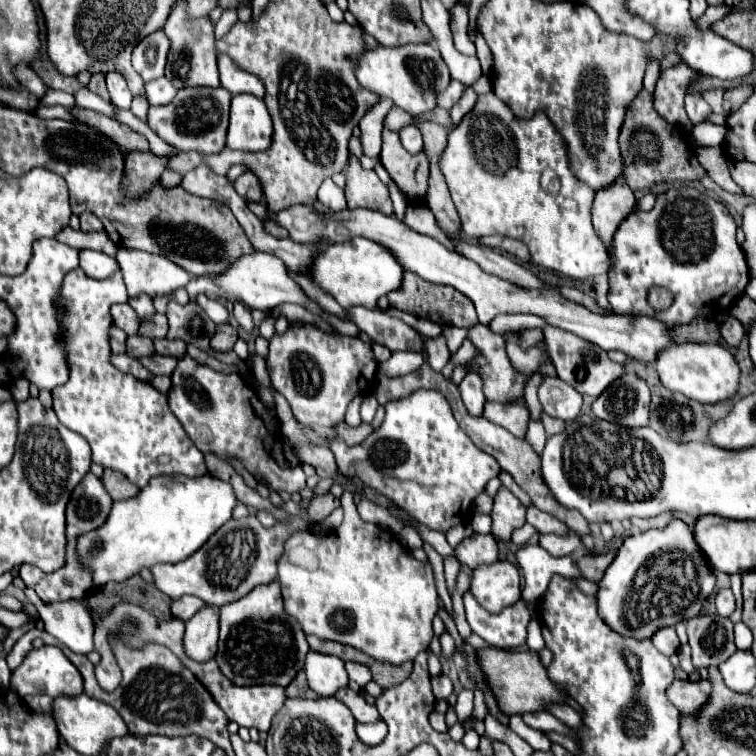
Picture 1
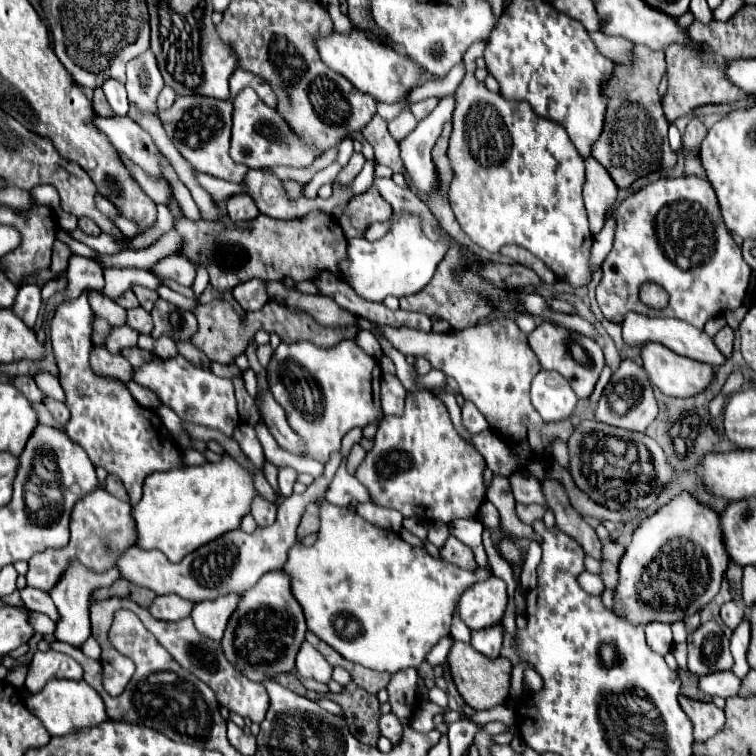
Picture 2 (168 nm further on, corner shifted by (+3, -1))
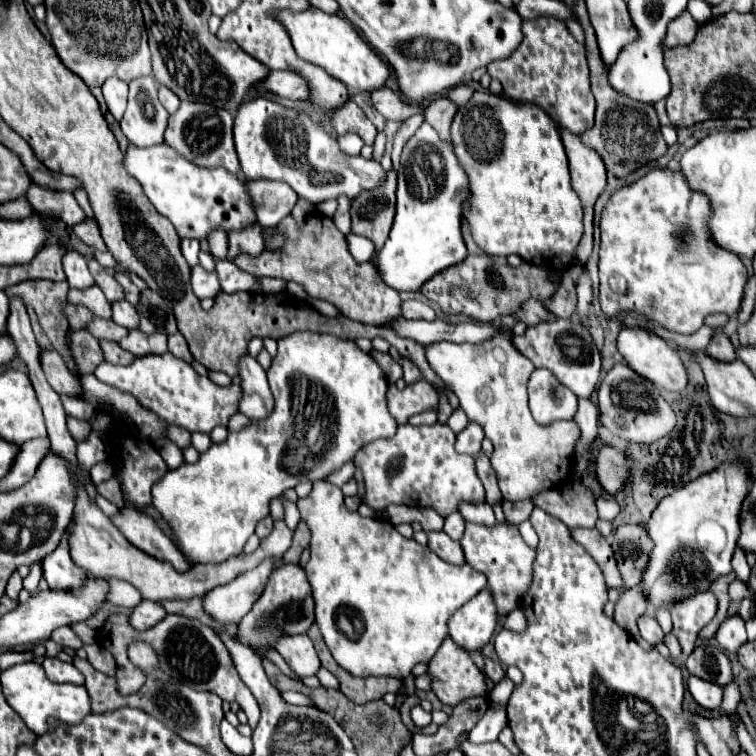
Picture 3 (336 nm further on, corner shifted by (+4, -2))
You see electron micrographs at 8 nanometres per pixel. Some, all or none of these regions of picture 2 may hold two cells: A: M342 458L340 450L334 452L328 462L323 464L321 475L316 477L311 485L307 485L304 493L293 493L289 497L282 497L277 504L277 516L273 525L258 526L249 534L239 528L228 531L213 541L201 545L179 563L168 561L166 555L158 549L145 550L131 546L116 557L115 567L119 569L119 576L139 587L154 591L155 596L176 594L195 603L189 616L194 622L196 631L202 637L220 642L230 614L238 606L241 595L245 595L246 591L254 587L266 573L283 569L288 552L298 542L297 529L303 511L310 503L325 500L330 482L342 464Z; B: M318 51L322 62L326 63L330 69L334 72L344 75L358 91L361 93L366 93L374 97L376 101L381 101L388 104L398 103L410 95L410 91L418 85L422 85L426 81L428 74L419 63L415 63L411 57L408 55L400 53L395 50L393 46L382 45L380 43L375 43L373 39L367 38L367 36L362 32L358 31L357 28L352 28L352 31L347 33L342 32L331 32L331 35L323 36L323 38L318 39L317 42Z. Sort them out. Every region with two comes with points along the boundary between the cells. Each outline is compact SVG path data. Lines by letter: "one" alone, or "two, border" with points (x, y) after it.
A: two, border (240, 596), (229, 592), (216, 598), (200, 600), (195, 604)
B: one

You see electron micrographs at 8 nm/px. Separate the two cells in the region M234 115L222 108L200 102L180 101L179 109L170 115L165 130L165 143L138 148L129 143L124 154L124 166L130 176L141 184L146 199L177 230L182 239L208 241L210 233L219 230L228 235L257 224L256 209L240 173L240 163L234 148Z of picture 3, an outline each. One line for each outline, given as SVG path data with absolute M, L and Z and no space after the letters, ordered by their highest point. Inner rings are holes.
M180 101L179 109L168 118L164 134L165 143L197 166L222 167L232 174L241 175L234 148L233 125L234 115L225 109L200 102Z
M129 143L124 166L141 184L146 199L177 230L182 239L208 241L210 233L219 230L228 235L257 224L256 209L246 189L246 180L225 168L202 168L182 156L169 144L138 148Z

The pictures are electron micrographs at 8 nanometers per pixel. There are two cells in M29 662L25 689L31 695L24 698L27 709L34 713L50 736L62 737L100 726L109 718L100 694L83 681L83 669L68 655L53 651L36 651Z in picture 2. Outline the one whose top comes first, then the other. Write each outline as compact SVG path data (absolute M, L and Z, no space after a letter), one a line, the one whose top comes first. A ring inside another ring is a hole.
M53 648L36 651L31 660L24 683L29 692L41 691L46 683L53 680L83 680L81 665L66 654L53 651Z
M83 680L49 681L41 691L31 692L31 695L25 697L24 704L42 721L43 726L50 732L50 736L56 737L78 734L81 731L98 727L109 718L100 694Z

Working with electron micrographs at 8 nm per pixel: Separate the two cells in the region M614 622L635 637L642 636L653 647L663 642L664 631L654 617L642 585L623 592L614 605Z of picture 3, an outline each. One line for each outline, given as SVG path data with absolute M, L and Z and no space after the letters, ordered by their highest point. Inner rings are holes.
M640 585L629 588L621 594L619 601L614 605L614 622L627 631L628 635L635 637L639 635L637 619L649 609L650 604L644 587Z
M649 609L648 612L645 612L645 614L642 614L637 619L637 627L639 629L639 635L653 647L663 642L664 631L661 630L659 622L655 619L653 610Z

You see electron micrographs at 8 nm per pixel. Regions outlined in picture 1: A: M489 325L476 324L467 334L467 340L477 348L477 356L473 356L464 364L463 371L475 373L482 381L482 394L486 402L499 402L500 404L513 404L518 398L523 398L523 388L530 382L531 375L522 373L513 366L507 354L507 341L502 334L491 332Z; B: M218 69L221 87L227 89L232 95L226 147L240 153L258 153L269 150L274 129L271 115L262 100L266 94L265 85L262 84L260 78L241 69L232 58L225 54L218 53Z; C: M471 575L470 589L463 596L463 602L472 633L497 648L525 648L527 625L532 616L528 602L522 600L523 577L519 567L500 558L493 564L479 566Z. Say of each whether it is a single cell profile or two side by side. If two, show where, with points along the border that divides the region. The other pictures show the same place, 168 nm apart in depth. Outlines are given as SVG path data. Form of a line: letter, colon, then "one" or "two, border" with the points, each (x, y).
A: one
B: two, border (232, 96), (248, 92), (261, 99)
C: two, border (468, 592), (484, 609), (491, 613), (498, 613), (521, 599)

